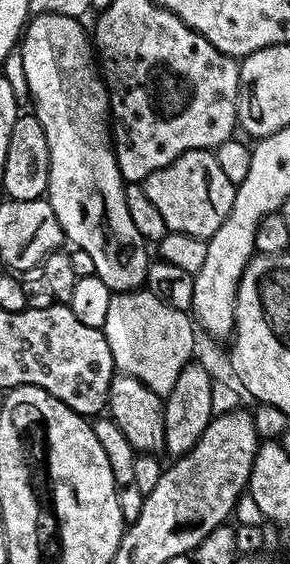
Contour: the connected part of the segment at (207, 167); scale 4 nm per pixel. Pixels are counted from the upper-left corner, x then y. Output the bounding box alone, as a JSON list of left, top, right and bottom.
[143,150,234,240]

